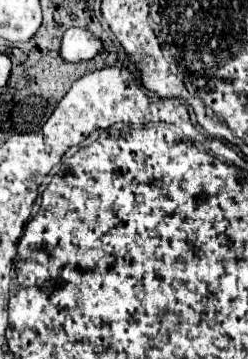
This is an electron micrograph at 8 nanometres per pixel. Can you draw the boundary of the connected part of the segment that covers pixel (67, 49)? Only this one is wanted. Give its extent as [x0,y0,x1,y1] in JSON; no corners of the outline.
[60,27,104,61]

